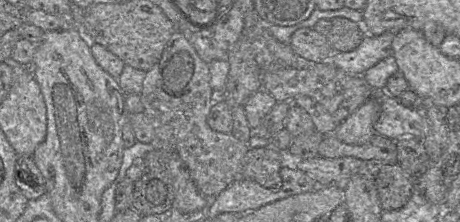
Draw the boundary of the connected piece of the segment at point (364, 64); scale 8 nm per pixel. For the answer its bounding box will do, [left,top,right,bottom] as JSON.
[329,34,395,75]

